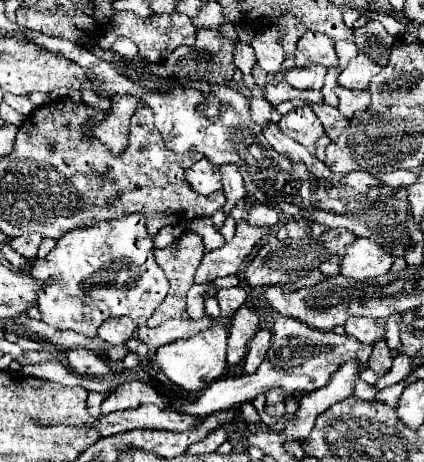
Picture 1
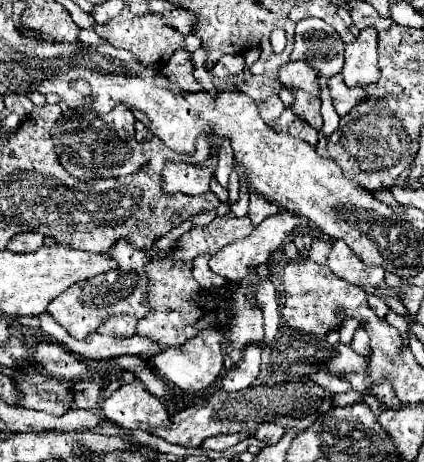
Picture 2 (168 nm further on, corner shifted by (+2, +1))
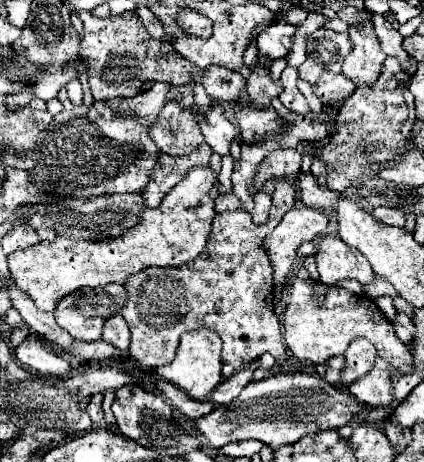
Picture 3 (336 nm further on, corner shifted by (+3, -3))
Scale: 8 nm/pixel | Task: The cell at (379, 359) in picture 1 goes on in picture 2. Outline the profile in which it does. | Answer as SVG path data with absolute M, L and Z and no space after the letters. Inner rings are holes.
M382 382L378 388L374 386L372 392L374 392L374 396L376 396L380 402L386 404L386 408L398 408L398 406L400 406L400 400L394 396L394 390L390 388L388 382L386 382L386 384Z

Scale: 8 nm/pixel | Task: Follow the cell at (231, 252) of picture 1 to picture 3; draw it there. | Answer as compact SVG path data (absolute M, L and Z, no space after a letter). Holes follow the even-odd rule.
M297 206L291 208L283 220L277 224L277 228L263 240L263 248L269 254L271 266L273 266L273 280L275 280L275 292L281 292L287 280L287 274L291 272L297 248L313 240L319 232L327 228L329 216L327 212L317 212L313 208Z

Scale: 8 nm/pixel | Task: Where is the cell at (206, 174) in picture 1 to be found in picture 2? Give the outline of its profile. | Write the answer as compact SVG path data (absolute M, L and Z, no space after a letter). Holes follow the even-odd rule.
M166 162L162 172L162 190L166 194L206 194L210 190L210 178L214 172L215 168L208 164Z

